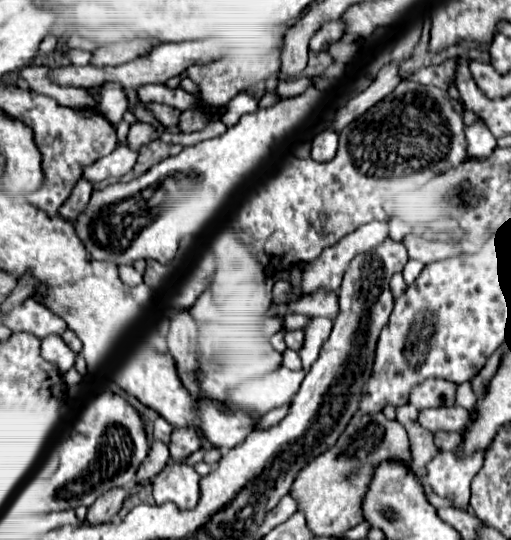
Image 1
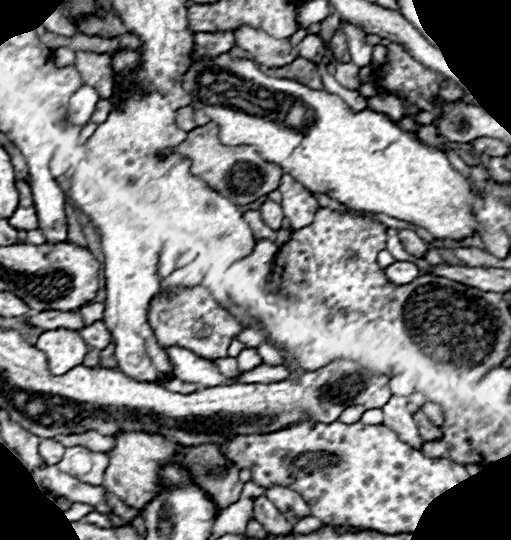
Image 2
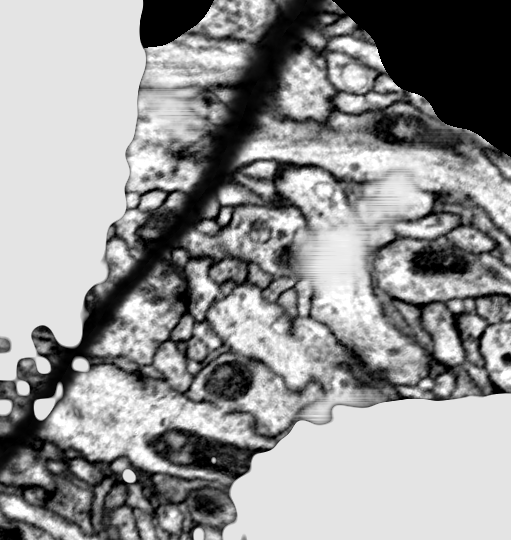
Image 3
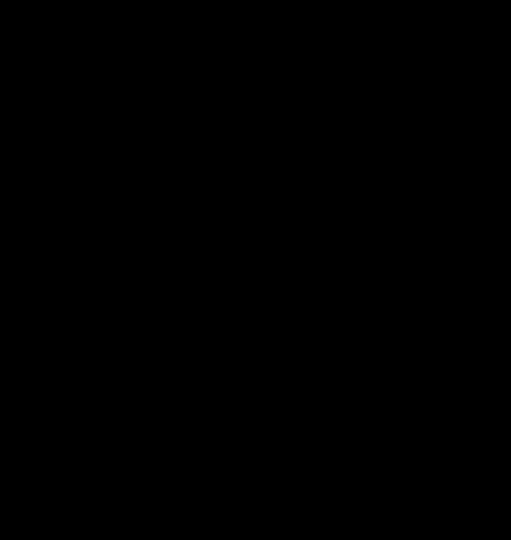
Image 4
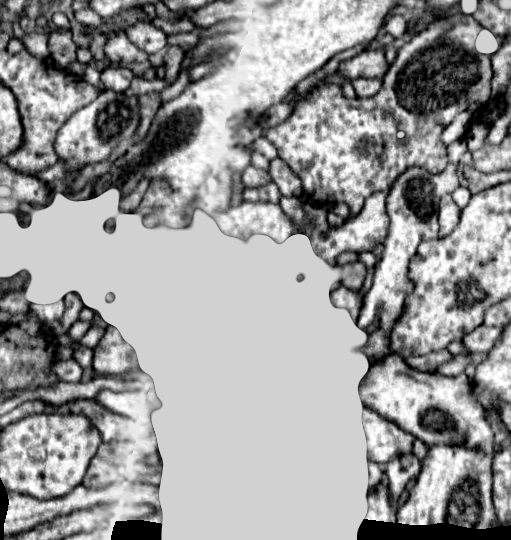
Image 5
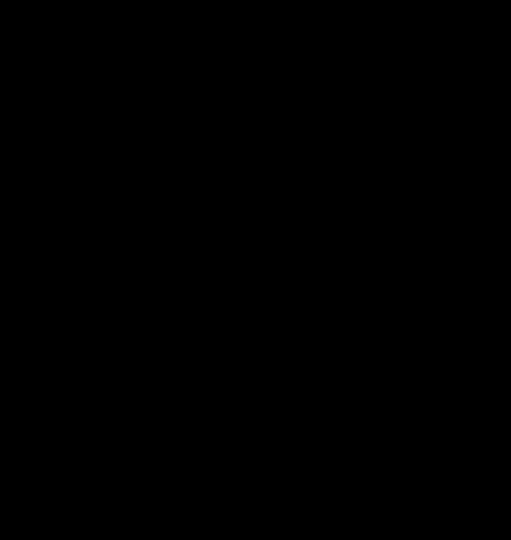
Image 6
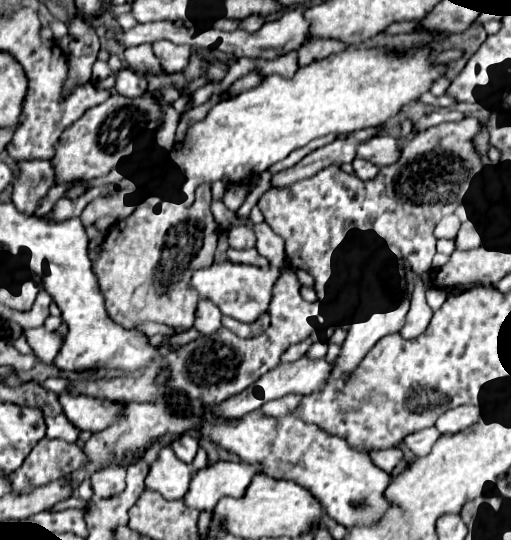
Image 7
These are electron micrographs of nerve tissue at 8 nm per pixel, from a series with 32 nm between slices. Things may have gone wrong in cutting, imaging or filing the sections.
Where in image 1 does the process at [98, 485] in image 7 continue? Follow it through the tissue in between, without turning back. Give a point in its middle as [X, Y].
[110, 505]

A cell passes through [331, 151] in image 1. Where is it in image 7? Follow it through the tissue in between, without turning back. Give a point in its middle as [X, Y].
[365, 170]

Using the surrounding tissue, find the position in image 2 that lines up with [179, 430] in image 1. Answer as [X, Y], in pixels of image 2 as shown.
[106, 326]

